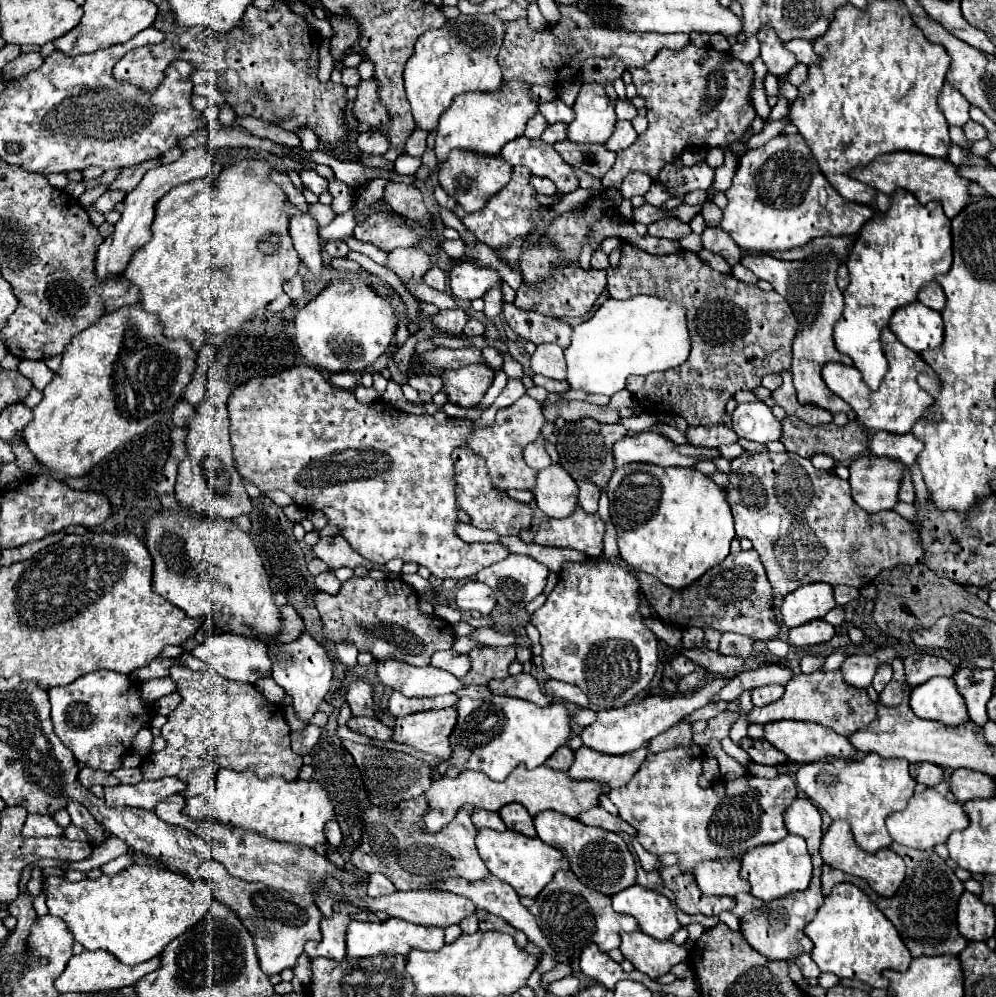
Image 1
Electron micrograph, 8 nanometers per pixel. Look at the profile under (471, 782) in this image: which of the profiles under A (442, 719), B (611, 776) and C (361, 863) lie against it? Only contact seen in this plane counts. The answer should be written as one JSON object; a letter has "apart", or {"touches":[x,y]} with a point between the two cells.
{"A":"apart","B":{"touches":[588,779]},"C":{"touches":[428,810]}}

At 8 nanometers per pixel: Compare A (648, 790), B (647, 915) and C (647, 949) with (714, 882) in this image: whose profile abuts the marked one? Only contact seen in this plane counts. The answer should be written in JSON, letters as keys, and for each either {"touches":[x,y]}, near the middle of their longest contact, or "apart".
{"A":{"touches":[716,859]},"B":"apart","C":"apart"}

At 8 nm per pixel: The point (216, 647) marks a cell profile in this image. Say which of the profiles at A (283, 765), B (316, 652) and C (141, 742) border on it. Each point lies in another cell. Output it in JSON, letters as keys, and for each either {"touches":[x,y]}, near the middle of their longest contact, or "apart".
{"A":{"touches":[227,677]},"B":{"touches":[270,660]},"C":"apart"}

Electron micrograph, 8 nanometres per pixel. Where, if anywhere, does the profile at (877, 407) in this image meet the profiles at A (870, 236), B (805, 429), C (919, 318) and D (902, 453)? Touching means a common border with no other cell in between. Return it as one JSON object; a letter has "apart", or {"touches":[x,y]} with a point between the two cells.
{"A":{"touches":[885,359]},"B":{"touches":[863,424]},"C":{"touches":[901,341]},"D":{"touches":[891,432]}}

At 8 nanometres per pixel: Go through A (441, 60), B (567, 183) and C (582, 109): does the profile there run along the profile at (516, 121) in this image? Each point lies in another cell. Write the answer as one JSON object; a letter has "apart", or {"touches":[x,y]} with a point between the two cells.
{"A":{"touches":[464,93]},"B":{"touches":[510,141]},"C":"apart"}

